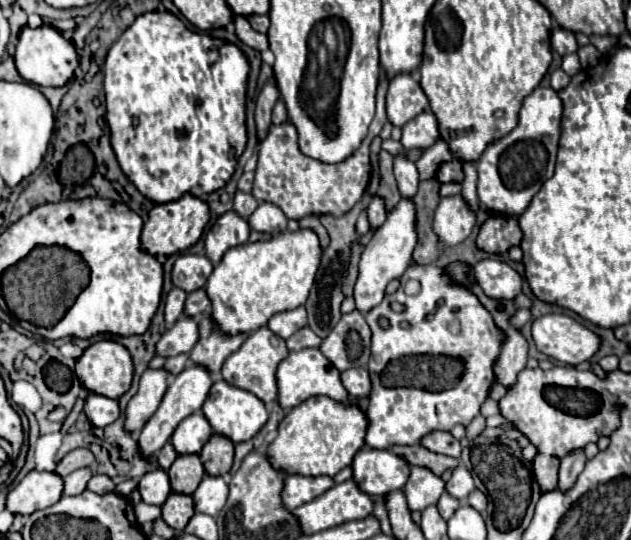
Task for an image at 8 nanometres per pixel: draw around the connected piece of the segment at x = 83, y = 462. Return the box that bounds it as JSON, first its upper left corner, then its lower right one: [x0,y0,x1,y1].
[56,449,94,477]

